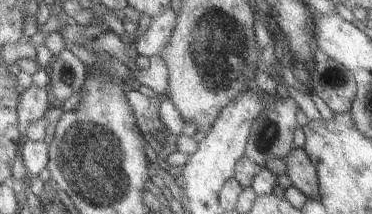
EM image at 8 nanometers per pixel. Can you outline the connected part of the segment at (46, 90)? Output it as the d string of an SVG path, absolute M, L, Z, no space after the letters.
M32 84L28 89L21 91L19 104L19 129L23 134L27 132L33 121L44 119L48 109L52 107L53 97L49 87L38 87Z

